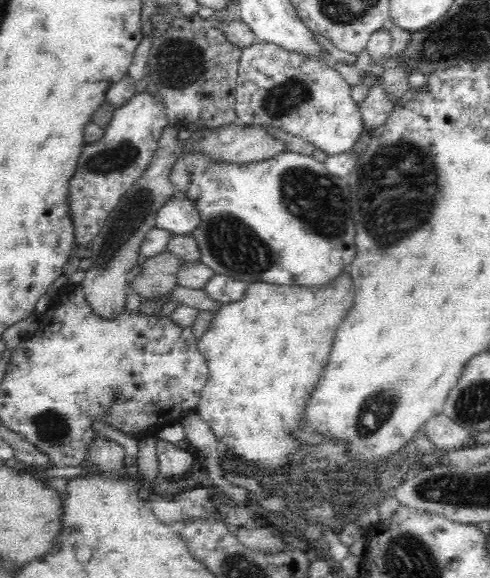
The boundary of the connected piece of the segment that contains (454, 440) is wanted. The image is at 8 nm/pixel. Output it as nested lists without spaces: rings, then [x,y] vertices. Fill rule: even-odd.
[[[446,414],[431,417],[422,427],[429,441],[442,452],[460,449],[472,439],[472,435],[461,425],[454,423]]]

